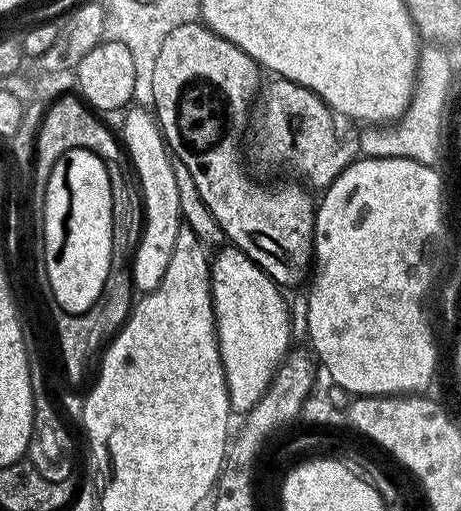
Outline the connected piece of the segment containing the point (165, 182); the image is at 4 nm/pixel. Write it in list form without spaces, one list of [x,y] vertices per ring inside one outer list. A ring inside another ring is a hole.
[[[132,107],[123,120],[121,144],[126,155],[131,155],[131,164],[135,167],[135,176],[139,179],[139,188],[143,191],[143,233],[138,233],[133,248],[133,259],[129,264],[130,279],[140,288],[140,293],[149,294],[161,282],[165,266],[173,254],[173,242],[177,234],[179,217],[179,180],[175,177],[176,165],[169,155],[167,141],[160,132],[158,123],[150,111]],[[172,164],[172,165],[171,165]],[[175,167],[175,168],[174,168]],[[139,240],[139,245],[138,244]]]

